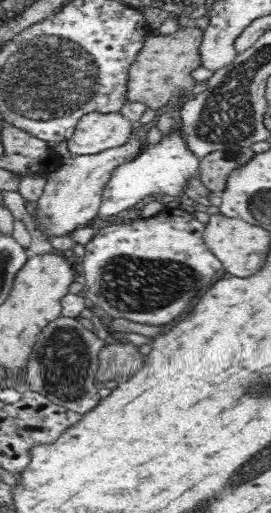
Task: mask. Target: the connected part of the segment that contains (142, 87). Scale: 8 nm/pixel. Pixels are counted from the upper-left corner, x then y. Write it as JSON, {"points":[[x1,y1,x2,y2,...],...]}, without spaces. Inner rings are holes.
{"points":[[199,27,179,28,171,35,149,35,135,58,135,69,131,69,131,101,145,103,156,111,165,109,165,103,197,85,191,73,201,67,201,47,204,32]]}

